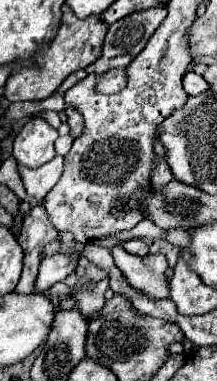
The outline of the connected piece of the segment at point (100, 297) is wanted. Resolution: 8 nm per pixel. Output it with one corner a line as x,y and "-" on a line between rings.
106,277
106,279
102,279
102,281
98,281
98,285
96,285
96,289
94,289
92,293
76,291
78,309
80,309
86,317
92,315
92,313
96,313
96,311
100,311
100,307
104,305
104,293
106,293
106,289
110,287
108,283
110,283
110,279

